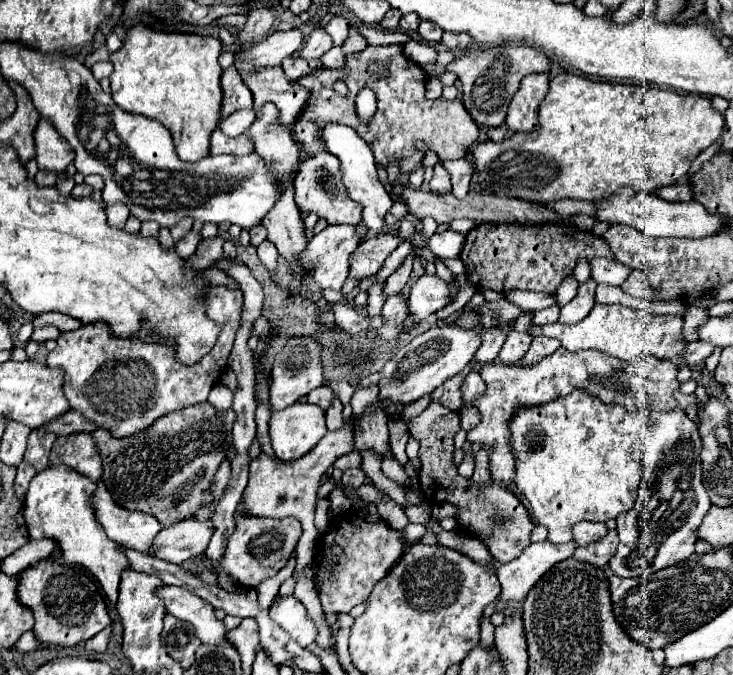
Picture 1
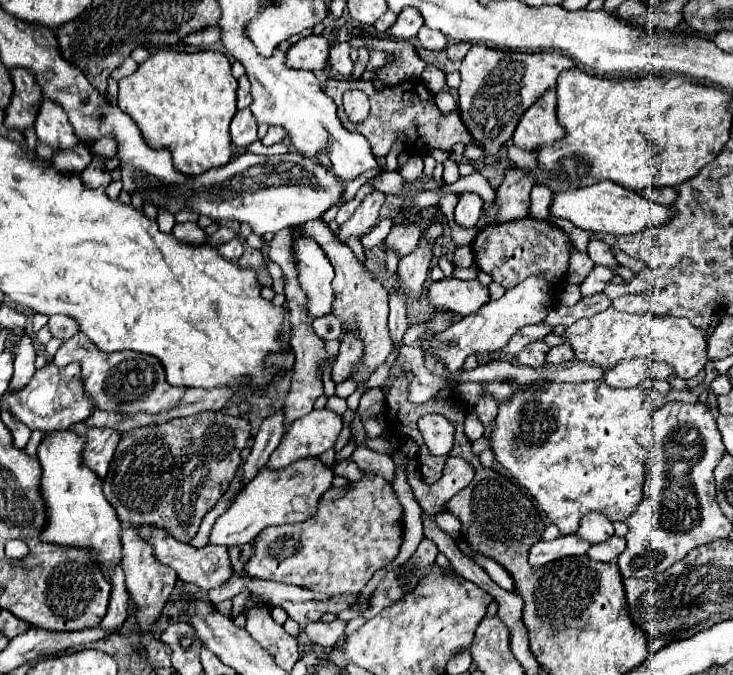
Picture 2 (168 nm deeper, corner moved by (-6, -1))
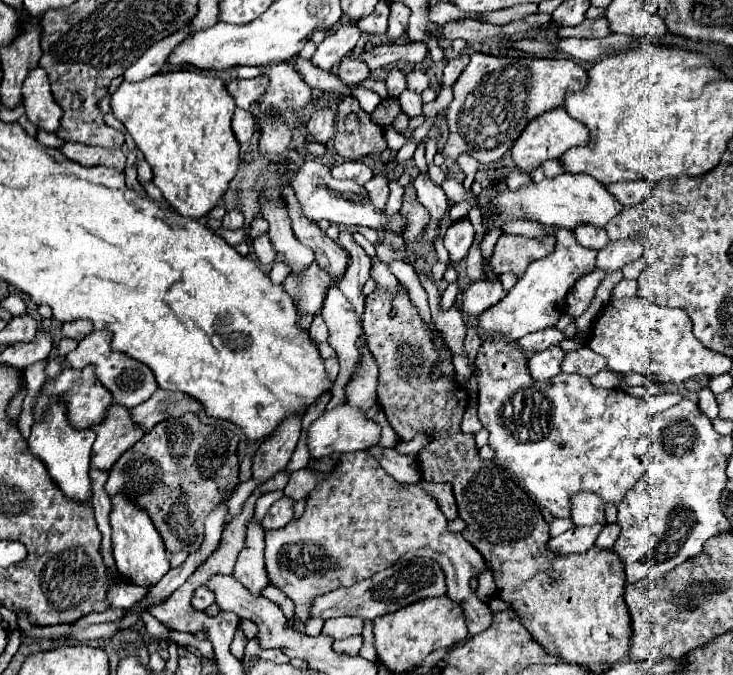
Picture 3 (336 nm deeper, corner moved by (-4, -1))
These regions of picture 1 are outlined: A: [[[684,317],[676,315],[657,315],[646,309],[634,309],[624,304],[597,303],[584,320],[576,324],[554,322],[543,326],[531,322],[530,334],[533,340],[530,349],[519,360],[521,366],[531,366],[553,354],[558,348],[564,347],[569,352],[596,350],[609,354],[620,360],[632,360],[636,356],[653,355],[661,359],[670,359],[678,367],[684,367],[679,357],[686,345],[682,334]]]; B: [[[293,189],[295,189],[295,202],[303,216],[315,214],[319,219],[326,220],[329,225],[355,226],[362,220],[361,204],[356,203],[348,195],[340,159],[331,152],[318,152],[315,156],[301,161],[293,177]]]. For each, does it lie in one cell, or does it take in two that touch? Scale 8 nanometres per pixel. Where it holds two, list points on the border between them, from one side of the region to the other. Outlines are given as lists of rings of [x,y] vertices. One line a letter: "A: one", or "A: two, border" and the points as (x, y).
A: two, border (532, 336), (540, 334), (555, 337), (561, 346)
B: one

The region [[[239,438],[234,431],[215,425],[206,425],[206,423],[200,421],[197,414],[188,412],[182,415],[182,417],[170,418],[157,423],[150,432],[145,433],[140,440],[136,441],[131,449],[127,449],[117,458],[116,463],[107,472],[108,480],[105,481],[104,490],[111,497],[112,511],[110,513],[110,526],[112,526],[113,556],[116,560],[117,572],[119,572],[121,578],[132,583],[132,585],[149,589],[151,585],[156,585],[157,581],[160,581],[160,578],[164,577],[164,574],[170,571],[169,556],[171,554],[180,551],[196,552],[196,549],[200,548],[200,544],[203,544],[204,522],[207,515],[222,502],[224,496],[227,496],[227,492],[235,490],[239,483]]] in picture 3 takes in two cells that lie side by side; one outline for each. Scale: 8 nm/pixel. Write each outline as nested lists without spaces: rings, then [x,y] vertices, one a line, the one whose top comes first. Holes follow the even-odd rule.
[[[185,413],[182,417],[175,417],[161,421],[131,449],[127,449],[108,471],[108,480],[104,490],[111,498],[125,494],[134,505],[148,513],[152,524],[162,537],[165,549],[169,554],[180,551],[196,552],[203,544],[204,522],[207,515],[219,505],[227,492],[237,488],[239,462],[239,438],[234,431],[206,425],[194,413]]]
[[[125,494],[111,498],[111,503],[110,526],[112,526],[113,556],[116,560],[117,572],[132,585],[149,589],[170,571],[170,554],[144,509],[134,505]]]

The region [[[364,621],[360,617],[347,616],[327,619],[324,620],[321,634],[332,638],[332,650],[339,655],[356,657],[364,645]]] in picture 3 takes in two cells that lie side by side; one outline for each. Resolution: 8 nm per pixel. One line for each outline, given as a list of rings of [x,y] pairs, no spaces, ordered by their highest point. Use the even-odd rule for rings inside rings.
[[[336,617],[324,620],[321,634],[331,637],[332,640],[342,640],[362,634],[365,620],[360,617]]]
[[[357,634],[355,636],[348,637],[342,640],[333,640],[332,650],[339,655],[346,655],[347,657],[359,656],[360,650],[364,645],[364,638],[362,634]]]

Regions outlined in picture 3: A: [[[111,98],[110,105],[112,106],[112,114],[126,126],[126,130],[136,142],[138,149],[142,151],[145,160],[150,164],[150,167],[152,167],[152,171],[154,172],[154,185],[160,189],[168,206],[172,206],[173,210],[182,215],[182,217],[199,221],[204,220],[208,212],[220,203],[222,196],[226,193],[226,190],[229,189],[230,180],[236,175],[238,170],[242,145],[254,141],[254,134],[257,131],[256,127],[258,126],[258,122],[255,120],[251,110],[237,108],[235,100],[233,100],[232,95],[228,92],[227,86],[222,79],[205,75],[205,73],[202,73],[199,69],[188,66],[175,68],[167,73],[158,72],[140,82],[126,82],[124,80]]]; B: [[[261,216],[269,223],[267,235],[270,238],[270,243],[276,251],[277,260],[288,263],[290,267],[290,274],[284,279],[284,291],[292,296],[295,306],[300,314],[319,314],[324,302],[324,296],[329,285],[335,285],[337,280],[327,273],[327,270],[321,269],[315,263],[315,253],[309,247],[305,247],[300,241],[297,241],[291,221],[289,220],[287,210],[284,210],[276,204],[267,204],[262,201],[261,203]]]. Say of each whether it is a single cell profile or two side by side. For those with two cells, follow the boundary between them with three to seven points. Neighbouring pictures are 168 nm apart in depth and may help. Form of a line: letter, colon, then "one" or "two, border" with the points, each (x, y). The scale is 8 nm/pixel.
A: two, border (236, 107), (230, 119), (230, 128), (235, 139), (241, 145)
B: two, border (314, 262), (302, 273), (301, 277), (289, 274)

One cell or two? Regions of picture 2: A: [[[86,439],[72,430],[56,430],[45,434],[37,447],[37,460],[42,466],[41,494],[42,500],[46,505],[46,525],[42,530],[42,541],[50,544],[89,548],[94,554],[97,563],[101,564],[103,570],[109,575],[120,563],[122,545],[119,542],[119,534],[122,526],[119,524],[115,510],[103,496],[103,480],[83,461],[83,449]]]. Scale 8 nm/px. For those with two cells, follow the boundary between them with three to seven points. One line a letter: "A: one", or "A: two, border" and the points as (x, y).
A: one

